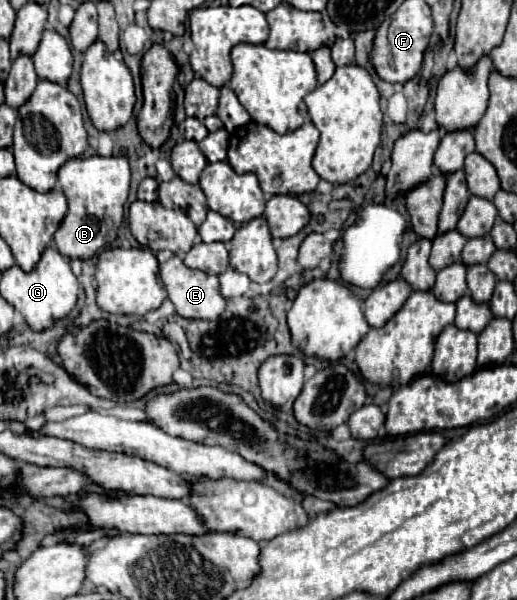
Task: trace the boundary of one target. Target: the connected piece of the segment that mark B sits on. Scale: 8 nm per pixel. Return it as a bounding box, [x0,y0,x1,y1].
[53,156,129,258]

